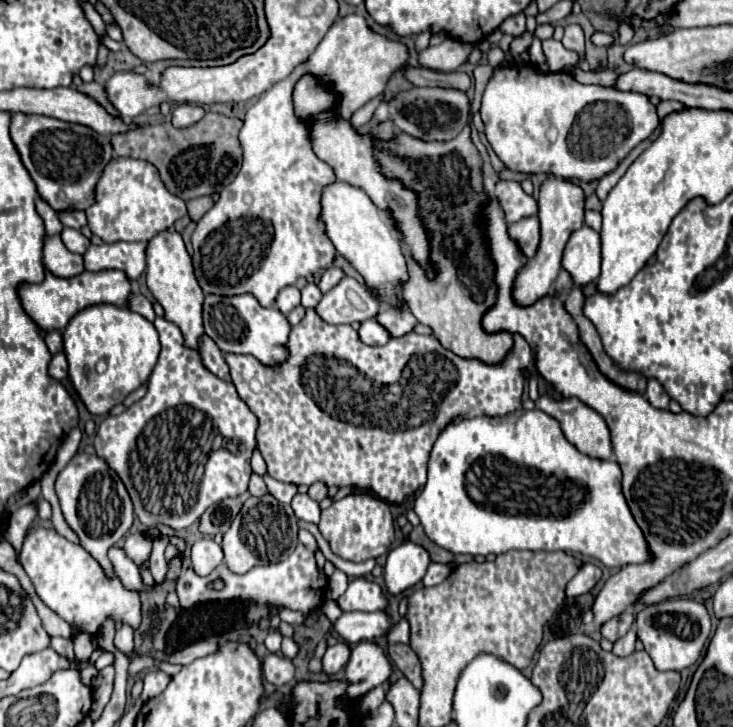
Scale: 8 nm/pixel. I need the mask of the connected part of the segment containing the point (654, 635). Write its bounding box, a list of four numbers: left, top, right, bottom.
[635,598,711,670]

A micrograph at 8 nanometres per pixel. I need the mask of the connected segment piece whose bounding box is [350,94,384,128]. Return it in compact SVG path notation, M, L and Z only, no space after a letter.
M381 94L369 102L367 102L362 108L357 110L350 118L351 124L358 128L367 122L369 122L377 109L377 107L384 101L384 95Z

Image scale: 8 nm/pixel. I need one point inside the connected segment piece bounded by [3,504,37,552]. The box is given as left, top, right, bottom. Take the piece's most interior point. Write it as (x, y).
(18, 523)

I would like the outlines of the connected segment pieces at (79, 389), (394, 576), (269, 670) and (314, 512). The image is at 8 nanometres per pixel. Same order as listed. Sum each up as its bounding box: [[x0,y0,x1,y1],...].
[[63,304,159,416],[385,540,431,594],[263,654,293,686],[291,494,321,524]]

